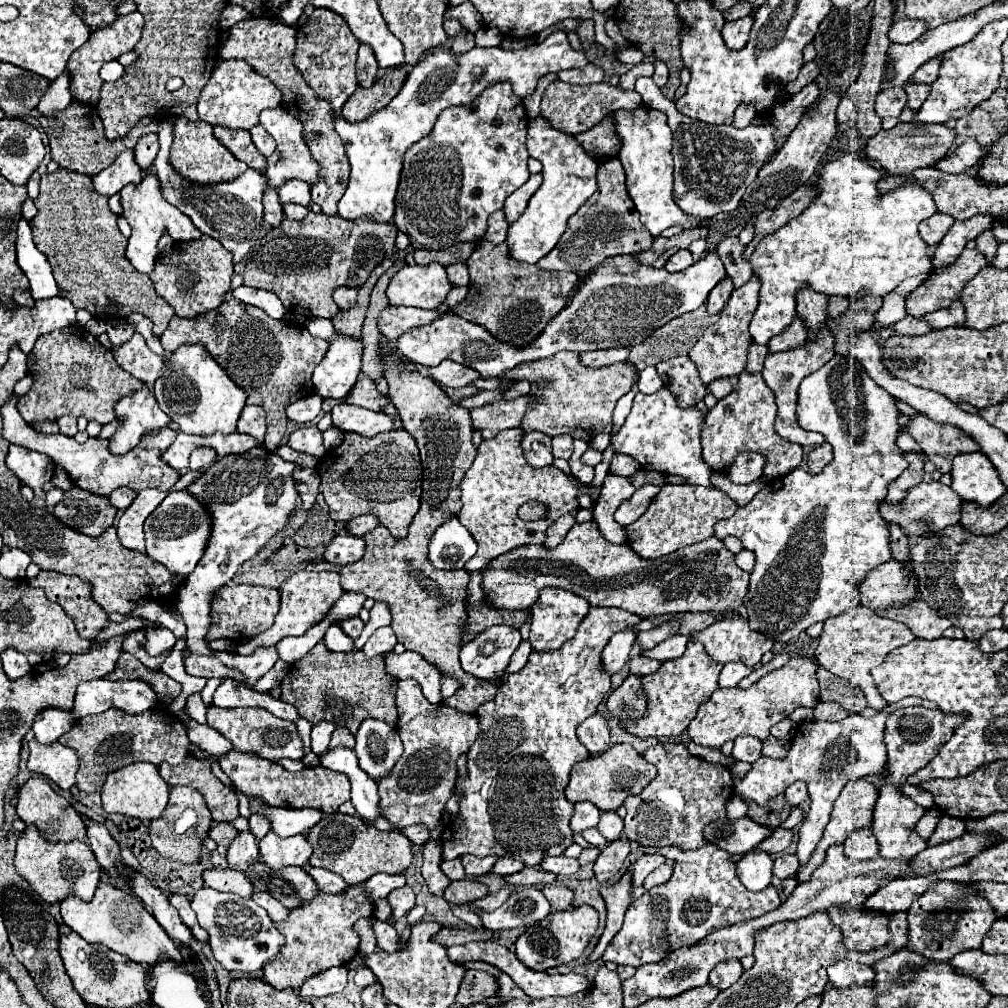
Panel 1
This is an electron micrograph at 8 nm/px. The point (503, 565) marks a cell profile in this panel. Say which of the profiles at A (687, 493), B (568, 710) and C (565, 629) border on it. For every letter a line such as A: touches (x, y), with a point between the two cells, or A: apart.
A: touches (666, 554)
B: touches (621, 608)
C: touches (561, 589)

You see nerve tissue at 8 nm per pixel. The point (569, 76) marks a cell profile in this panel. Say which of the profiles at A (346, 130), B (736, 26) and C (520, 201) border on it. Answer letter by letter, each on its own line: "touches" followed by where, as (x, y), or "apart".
A: touches (574, 67)
B: apart
C: apart

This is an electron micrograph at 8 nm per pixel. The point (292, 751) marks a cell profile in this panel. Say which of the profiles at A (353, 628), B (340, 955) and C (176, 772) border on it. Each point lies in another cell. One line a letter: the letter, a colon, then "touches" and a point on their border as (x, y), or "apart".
A: apart
B: apart
C: apart

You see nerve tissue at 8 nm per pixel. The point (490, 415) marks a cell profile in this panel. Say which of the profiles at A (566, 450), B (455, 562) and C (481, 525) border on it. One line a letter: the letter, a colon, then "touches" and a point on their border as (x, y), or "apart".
A: apart
B: apart
C: touches (502, 431)

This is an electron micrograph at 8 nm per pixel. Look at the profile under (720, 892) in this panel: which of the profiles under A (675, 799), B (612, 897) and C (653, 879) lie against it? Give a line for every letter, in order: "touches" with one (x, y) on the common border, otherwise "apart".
A: touches (674, 846)
B: touches (618, 930)
C: touches (665, 881)

